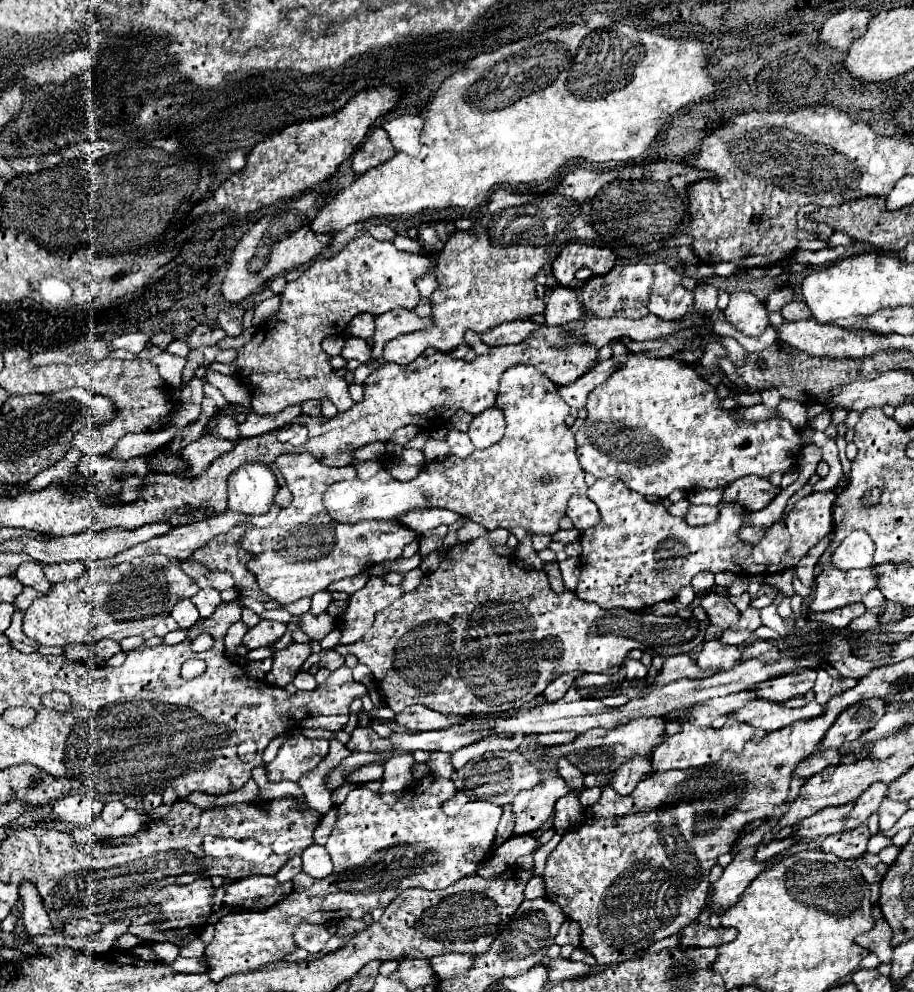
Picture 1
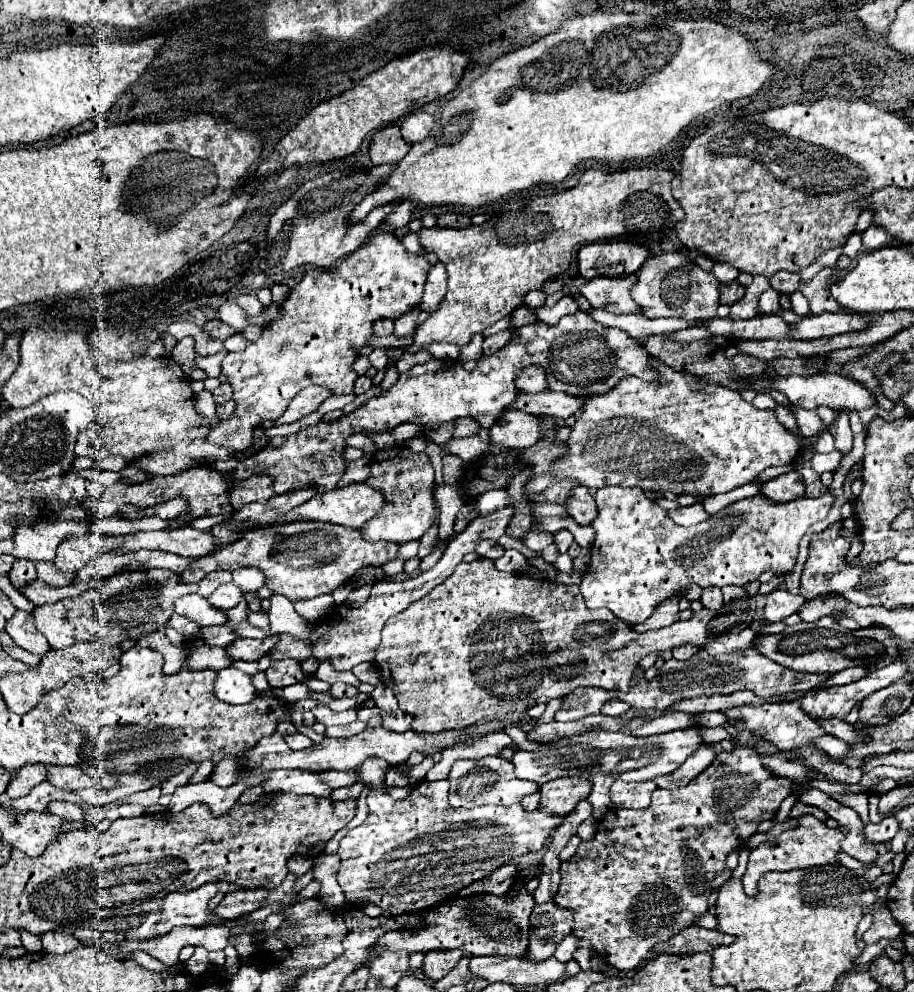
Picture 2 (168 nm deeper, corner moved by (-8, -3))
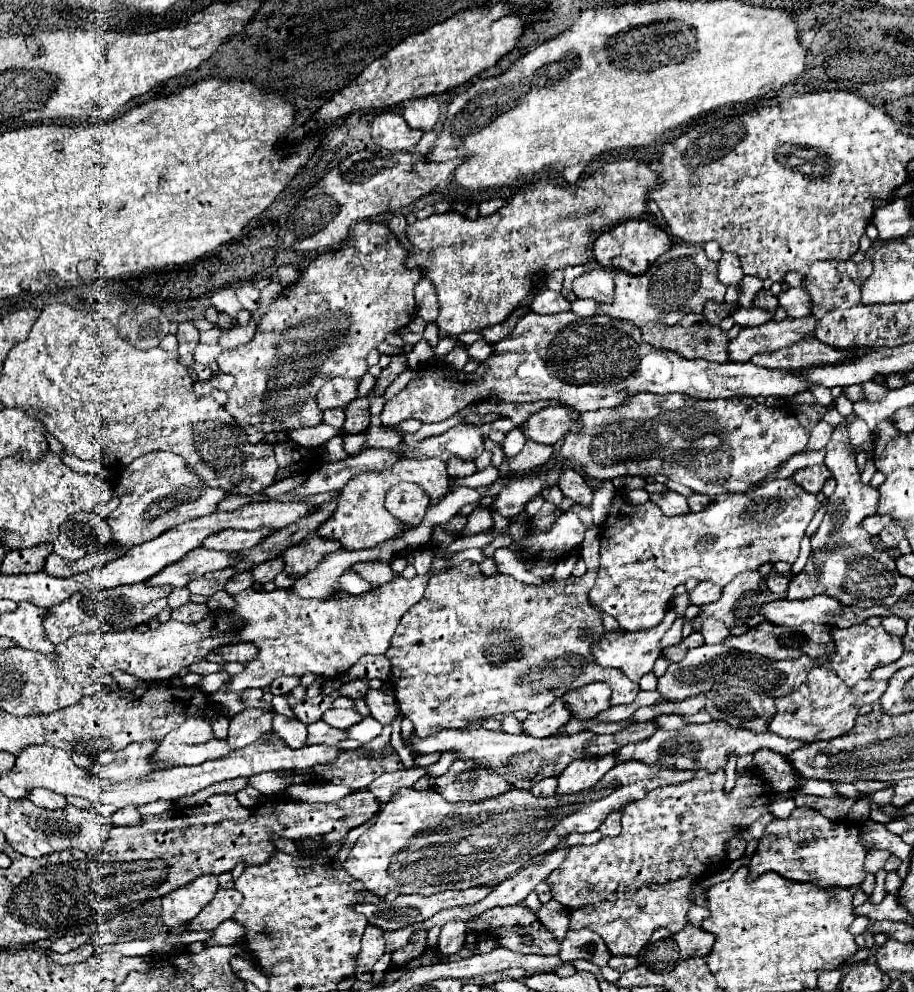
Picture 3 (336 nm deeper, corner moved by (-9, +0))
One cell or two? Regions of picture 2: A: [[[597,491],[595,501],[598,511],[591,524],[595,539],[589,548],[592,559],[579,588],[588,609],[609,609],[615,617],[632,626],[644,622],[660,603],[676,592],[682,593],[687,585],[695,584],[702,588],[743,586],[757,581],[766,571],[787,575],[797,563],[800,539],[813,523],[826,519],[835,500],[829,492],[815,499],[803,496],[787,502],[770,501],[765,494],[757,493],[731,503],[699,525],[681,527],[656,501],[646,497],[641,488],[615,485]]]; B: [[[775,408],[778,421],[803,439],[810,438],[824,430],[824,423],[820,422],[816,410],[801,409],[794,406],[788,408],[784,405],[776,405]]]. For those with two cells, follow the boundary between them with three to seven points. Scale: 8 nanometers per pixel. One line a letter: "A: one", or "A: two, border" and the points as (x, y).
A: one
B: two, border (789, 407), (794, 417), (797, 431), (801, 435)

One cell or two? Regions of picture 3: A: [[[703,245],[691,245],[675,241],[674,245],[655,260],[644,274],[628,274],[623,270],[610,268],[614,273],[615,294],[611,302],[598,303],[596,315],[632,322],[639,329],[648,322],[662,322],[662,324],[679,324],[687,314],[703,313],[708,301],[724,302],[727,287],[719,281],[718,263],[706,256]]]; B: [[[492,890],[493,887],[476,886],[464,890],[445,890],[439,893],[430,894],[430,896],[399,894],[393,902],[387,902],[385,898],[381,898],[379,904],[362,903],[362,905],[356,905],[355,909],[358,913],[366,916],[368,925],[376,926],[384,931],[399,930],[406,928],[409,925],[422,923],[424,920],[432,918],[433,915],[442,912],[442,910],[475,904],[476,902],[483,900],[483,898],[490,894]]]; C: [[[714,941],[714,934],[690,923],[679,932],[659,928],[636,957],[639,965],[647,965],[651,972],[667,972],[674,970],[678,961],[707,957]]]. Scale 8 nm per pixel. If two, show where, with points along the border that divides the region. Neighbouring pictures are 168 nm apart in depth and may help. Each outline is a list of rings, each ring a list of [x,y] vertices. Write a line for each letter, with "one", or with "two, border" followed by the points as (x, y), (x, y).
A: one
B: one
C: one

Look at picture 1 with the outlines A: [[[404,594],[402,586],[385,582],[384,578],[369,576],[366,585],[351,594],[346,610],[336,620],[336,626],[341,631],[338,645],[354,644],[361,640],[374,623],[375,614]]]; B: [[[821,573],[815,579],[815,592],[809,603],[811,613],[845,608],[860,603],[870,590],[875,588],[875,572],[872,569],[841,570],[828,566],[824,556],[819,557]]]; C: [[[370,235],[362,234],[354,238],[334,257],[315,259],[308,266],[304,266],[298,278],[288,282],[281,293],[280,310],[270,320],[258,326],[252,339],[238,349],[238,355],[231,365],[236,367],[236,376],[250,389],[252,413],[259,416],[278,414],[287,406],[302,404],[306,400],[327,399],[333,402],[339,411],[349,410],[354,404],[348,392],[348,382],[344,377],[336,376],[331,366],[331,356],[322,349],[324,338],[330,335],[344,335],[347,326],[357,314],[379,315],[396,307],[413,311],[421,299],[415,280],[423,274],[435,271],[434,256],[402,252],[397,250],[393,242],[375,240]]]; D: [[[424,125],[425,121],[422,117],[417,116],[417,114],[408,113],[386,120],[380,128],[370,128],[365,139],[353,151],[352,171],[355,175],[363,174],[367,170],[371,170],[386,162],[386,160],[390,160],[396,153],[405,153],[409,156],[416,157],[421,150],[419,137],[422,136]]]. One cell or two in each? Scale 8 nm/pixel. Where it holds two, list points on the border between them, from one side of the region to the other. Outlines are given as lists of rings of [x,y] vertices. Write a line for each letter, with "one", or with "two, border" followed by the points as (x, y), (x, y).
A: one
B: one
C: one
D: two, border (380, 127), (387, 133), (393, 148), (397, 152)

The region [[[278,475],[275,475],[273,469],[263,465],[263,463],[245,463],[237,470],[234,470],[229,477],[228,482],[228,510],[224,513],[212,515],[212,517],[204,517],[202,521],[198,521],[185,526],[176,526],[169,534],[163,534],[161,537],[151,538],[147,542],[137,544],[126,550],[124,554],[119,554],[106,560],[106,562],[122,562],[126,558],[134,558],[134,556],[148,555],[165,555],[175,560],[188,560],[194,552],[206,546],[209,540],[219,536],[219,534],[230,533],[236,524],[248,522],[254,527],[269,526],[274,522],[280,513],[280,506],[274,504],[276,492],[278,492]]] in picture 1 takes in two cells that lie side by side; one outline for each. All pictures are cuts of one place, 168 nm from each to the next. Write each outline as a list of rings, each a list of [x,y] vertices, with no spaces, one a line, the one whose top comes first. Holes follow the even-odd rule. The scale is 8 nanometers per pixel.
[[[245,463],[234,470],[228,482],[228,509],[264,515],[278,492],[278,475],[263,463]]]
[[[272,503],[268,512],[264,515],[250,515],[232,510],[226,510],[224,513],[212,515],[212,517],[204,517],[202,521],[198,521],[185,526],[176,526],[169,534],[163,534],[161,537],[151,538],[147,542],[137,544],[132,548],[126,550],[124,554],[119,554],[112,558],[112,560],[106,560],[106,562],[122,562],[126,558],[134,558],[134,556],[148,556],[148,555],[165,555],[175,560],[188,560],[192,557],[194,552],[198,549],[202,549],[202,546],[206,546],[209,540],[219,536],[219,534],[230,533],[230,529],[233,529],[236,524],[242,524],[248,522],[254,527],[265,527],[269,526],[271,522],[274,522],[280,513],[280,506]]]

